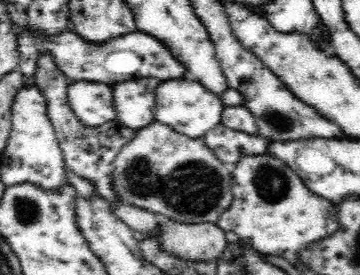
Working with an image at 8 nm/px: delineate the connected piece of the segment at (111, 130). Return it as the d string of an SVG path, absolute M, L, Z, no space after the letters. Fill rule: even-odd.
M45 51L43 55L39 55L33 77L35 79L34 85L45 96L47 115L53 124L66 163L66 169L73 171L75 175L79 175L79 177L83 177L87 181L91 181L91 183L95 183L97 185L96 193L108 199L111 206L115 206L115 203L120 199L115 194L113 180L111 180L113 161L123 148L124 143L129 143L133 139L135 130L123 125L117 119L96 128L83 125L77 119L68 102L68 87L73 83L73 80L59 69L50 51Z

